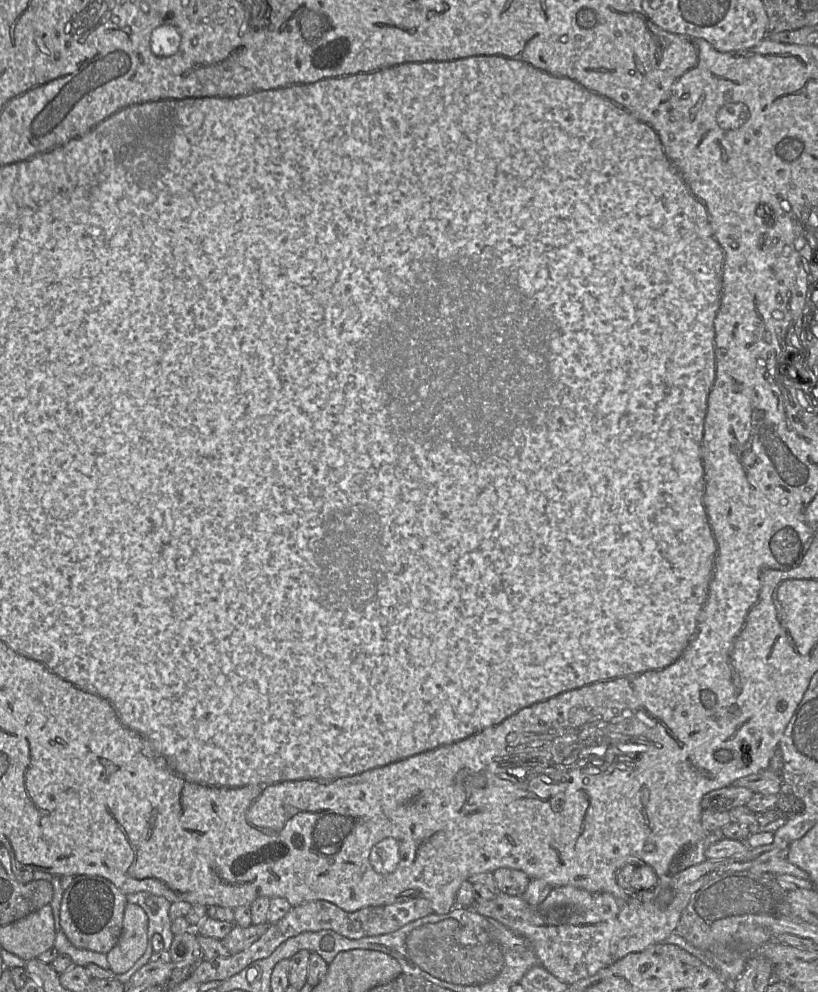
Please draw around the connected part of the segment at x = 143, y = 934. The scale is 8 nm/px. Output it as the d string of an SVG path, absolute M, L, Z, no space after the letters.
M128 903L121 936L106 954L110 969L115 974L126 973L142 957L148 945L148 925L146 912L139 905Z

